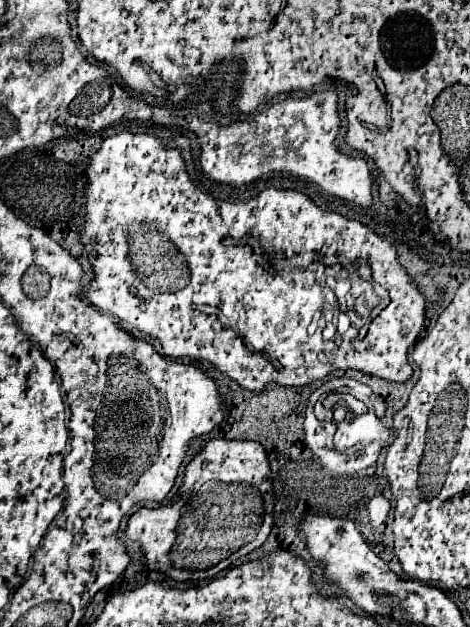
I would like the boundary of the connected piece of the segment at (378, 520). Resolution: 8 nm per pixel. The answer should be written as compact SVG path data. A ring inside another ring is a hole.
M376 494L370 498L368 502L368 514L373 526L379 526L383 524L389 514L391 504L382 494Z

